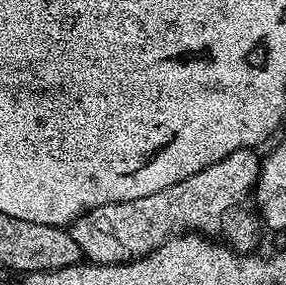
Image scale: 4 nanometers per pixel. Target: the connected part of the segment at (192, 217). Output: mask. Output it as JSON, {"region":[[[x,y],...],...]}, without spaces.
{"region":[[[238,149],[233,151],[233,155],[225,155],[225,159],[205,167],[205,171],[197,171],[197,175],[189,175],[189,179],[181,179],[181,183],[173,183],[173,187],[153,191],[153,195],[145,195],[145,199],[122,201],[91,209],[71,222],[69,232],[73,243],[81,247],[84,258],[92,265],[120,265],[126,261],[136,261],[138,257],[149,255],[157,247],[161,247],[170,237],[190,232],[218,239],[234,249],[236,253],[244,254],[248,250],[246,249],[246,205],[249,205],[249,194],[254,190],[261,164],[260,154],[257,154],[255,149]]]}

